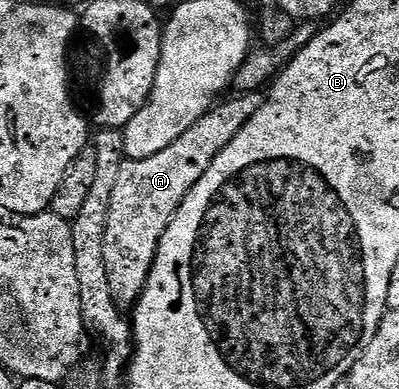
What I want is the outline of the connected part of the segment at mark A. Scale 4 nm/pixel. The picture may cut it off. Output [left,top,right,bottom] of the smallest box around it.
[103,92,263,310]

